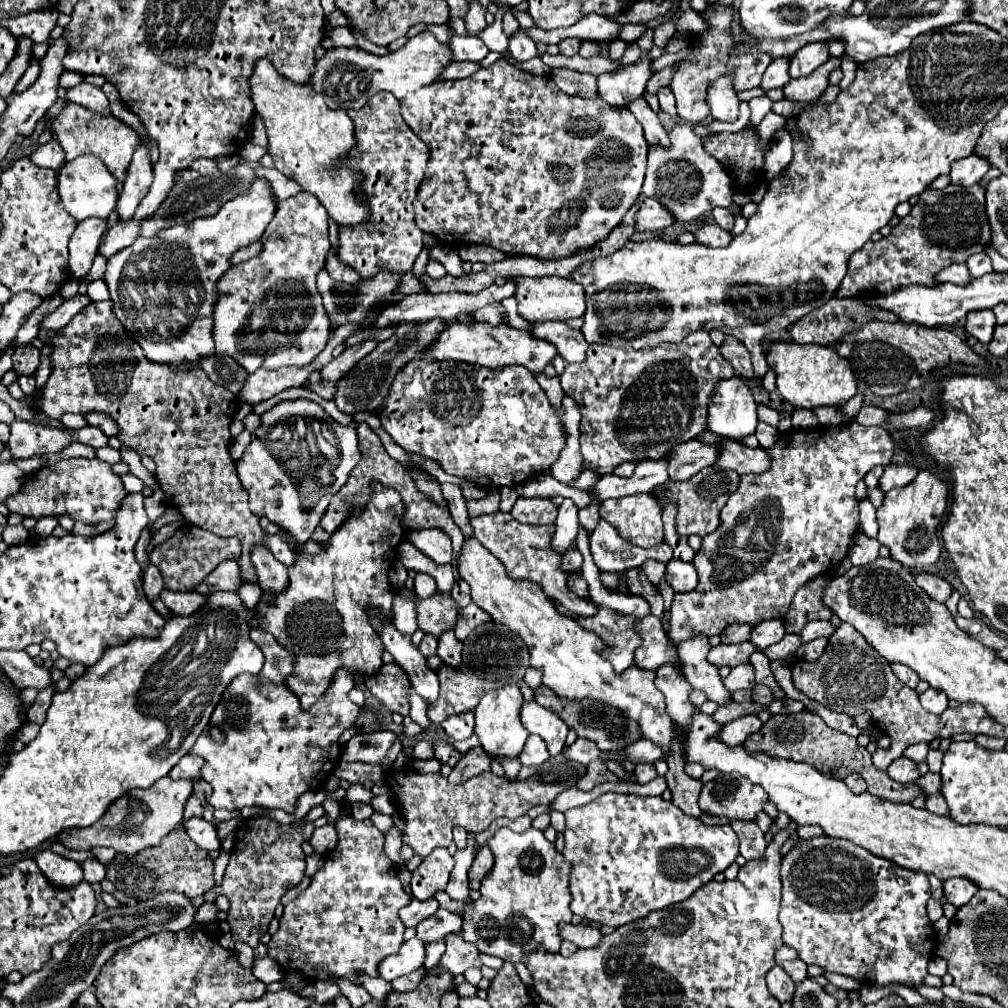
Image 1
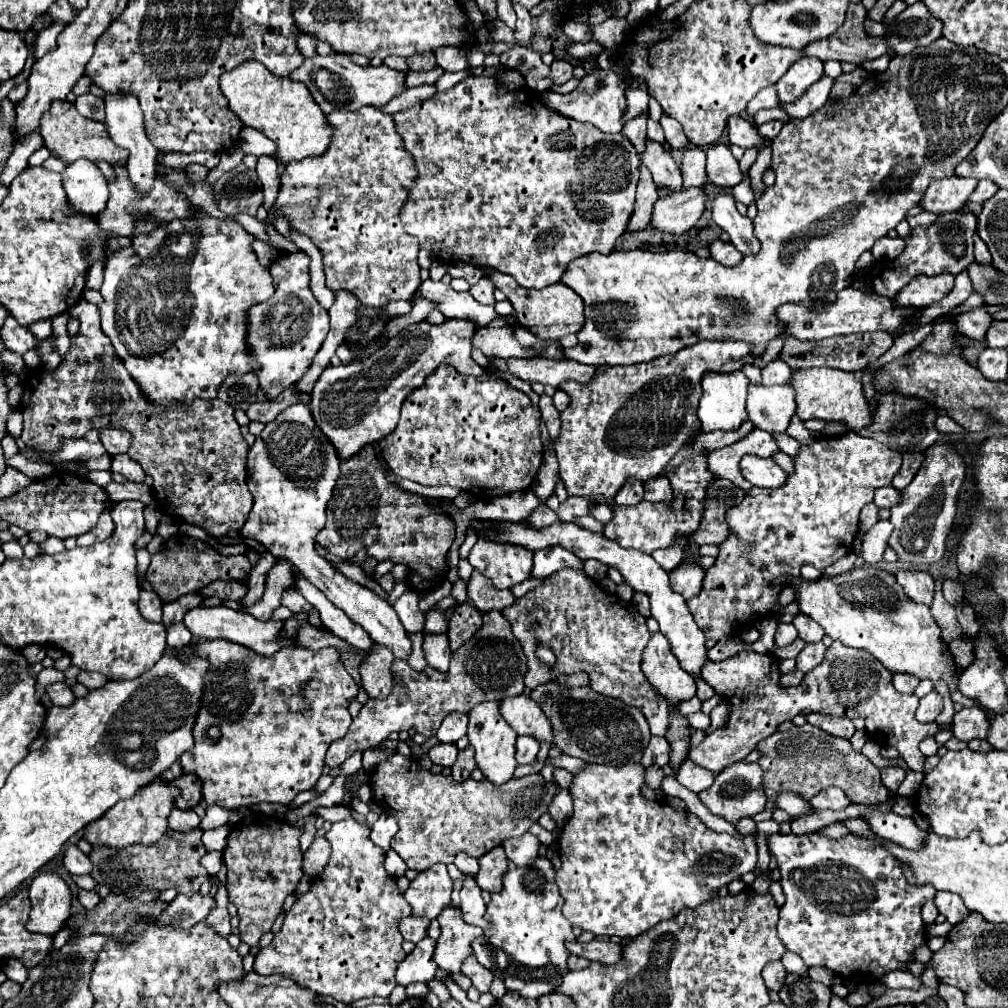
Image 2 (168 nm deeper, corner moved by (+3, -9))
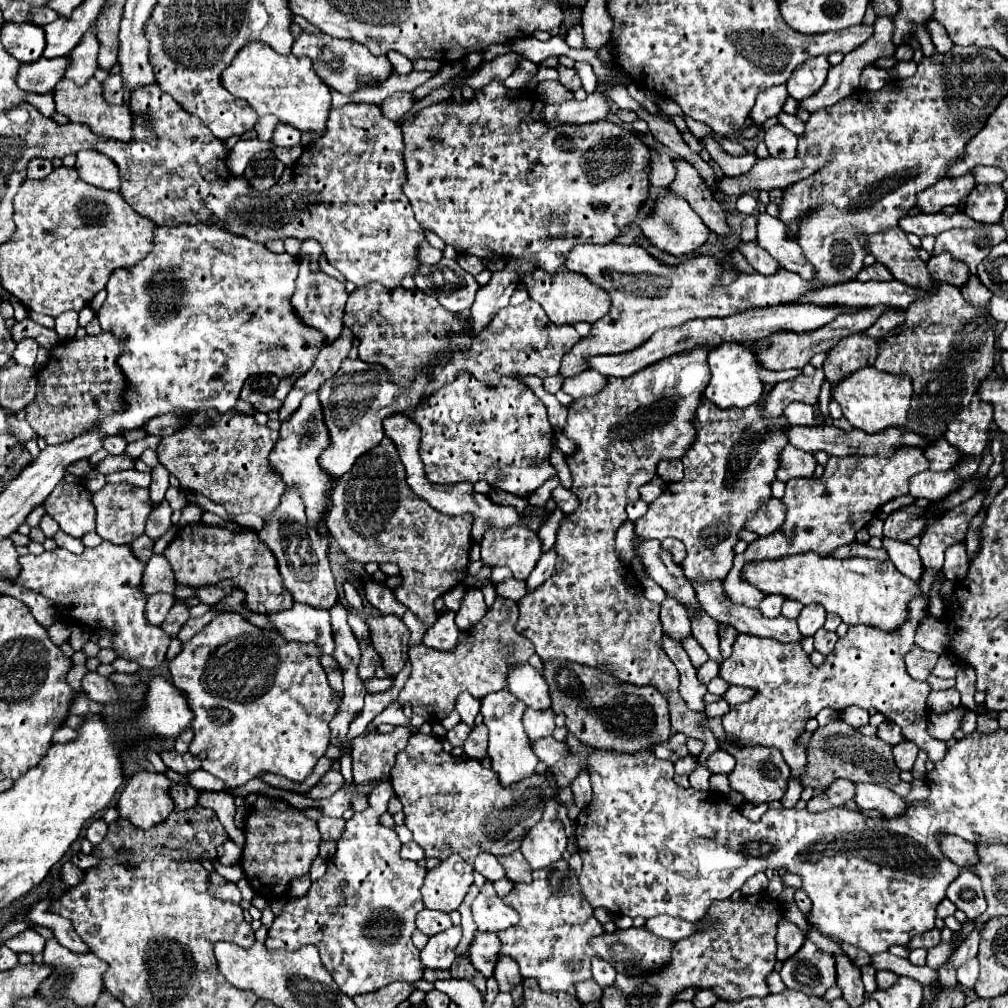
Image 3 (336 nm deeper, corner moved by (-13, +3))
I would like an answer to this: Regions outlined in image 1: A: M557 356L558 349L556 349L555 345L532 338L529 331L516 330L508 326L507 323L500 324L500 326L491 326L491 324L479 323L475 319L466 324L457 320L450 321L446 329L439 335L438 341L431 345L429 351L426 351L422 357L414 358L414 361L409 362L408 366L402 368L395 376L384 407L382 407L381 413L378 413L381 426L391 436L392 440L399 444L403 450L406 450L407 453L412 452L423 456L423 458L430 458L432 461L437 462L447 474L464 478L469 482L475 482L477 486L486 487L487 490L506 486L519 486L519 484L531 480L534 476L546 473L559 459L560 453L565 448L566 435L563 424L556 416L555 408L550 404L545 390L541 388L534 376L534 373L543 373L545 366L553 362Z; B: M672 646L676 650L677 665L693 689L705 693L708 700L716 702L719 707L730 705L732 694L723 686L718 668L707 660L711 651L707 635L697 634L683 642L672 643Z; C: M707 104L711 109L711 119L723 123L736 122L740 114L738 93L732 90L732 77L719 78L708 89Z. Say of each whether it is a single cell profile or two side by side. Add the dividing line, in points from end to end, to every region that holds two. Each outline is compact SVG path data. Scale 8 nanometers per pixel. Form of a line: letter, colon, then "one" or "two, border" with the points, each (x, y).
A: two, border (425, 354), (481, 365), (485, 368), (503, 368), (506, 365), (520, 364), (533, 373)
B: one
C: one

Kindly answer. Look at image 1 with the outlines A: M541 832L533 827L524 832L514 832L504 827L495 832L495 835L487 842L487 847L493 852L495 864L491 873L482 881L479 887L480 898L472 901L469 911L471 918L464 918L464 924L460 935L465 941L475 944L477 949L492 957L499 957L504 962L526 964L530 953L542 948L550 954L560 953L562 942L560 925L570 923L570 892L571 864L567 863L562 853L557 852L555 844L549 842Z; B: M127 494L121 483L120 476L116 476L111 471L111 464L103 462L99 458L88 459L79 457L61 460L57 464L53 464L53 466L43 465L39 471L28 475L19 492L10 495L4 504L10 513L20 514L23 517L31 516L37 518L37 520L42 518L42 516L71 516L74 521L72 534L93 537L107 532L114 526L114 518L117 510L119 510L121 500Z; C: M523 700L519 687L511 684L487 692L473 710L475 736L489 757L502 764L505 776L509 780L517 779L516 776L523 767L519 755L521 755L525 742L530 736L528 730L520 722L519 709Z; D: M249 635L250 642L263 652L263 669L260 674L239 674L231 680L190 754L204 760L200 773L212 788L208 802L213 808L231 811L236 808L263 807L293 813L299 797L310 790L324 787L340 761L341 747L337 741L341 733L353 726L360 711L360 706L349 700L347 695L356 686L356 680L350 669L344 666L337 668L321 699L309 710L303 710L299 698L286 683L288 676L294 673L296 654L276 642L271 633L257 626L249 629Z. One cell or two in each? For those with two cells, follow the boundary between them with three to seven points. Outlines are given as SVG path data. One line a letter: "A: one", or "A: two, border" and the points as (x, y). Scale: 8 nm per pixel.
A: one
B: two, border (113, 520), (109, 519), (97, 523), (74, 521)
C: two, border (491, 757), (493, 755), (507, 755), (509, 757), (516, 755), (518, 757)
D: one

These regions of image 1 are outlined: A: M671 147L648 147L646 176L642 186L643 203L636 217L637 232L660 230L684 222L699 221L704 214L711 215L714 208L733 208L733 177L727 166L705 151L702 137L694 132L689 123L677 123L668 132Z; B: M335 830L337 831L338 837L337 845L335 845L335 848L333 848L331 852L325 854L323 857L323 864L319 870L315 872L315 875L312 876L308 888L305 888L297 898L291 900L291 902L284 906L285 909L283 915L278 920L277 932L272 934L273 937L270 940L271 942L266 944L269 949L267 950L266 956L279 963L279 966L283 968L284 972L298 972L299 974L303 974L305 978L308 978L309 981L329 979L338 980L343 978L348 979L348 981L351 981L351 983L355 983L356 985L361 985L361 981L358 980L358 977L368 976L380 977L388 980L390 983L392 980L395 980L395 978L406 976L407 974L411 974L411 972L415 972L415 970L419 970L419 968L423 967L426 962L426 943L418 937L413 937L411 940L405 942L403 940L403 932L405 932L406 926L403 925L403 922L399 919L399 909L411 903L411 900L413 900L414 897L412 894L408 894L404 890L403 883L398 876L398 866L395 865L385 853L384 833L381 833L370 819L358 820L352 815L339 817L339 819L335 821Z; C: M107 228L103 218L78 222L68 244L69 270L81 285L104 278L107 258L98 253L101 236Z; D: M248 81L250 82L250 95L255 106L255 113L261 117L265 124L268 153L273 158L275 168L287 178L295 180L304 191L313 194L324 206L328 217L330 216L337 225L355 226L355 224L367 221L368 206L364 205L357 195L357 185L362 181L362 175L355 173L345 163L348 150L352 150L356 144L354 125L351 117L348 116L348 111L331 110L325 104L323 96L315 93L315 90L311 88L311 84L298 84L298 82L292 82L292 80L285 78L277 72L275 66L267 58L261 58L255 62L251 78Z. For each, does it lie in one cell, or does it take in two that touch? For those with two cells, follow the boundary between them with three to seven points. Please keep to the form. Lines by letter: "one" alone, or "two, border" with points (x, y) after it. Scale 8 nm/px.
A: two, border (643, 197), (654, 197), (664, 205), (674, 218), (675, 224)
B: two, border (404, 943), (396, 953), (386, 956), (379, 963), (377, 969), (379, 976)
C: two, border (97, 252), (92, 258), (89, 270), (77, 279)
D: one

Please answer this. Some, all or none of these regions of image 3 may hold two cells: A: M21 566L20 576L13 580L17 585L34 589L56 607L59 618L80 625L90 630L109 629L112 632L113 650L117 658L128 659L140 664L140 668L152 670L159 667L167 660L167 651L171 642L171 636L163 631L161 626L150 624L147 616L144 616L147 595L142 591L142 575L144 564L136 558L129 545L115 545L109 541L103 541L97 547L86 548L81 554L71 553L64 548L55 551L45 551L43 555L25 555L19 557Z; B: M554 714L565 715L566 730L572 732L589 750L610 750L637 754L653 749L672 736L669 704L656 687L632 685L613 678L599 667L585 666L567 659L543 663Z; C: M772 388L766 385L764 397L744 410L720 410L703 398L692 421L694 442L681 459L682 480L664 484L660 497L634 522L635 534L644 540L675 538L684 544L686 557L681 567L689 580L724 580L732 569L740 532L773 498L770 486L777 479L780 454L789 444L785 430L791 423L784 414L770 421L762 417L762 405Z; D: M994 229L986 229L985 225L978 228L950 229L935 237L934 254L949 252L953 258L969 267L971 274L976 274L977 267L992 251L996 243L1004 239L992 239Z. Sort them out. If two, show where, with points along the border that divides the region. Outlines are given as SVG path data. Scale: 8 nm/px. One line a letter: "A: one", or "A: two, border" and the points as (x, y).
A: one
B: one
C: one
D: one

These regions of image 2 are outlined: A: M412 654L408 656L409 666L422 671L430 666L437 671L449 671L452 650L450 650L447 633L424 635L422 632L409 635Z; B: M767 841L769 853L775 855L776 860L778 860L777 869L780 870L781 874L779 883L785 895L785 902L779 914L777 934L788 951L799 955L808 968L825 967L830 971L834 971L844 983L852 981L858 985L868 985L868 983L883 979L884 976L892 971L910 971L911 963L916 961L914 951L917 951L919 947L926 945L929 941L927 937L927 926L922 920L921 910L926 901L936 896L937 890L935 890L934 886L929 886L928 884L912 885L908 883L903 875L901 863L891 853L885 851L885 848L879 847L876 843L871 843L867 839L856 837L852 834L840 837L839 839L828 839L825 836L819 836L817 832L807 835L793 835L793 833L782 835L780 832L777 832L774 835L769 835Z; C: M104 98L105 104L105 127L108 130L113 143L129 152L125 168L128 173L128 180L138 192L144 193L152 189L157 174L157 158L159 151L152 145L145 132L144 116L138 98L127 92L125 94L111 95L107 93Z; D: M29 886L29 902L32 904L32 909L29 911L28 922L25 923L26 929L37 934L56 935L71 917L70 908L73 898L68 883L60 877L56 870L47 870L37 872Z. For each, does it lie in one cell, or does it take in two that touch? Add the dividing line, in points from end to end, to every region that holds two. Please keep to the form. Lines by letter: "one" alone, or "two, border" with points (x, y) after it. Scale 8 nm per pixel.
A: two, border (425, 635), (422, 640), (422, 650), (428, 665)
B: one
C: one
D: one

